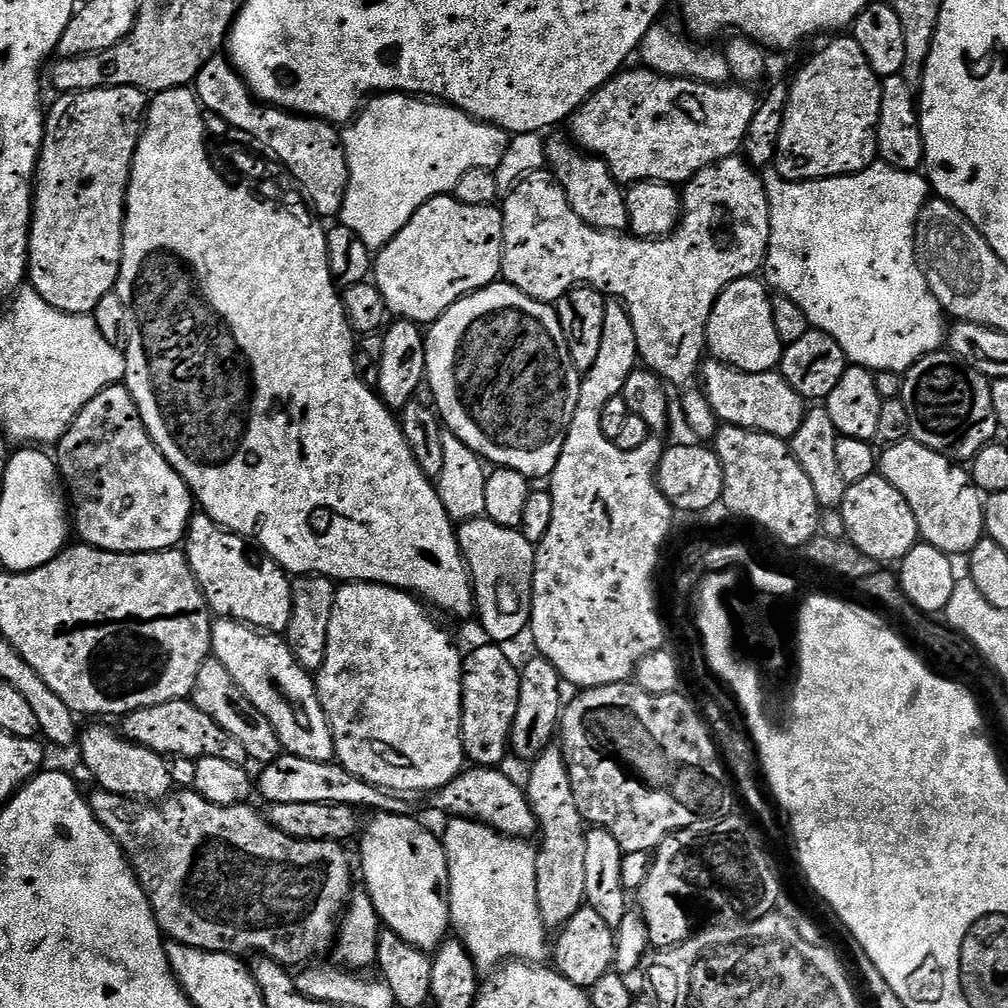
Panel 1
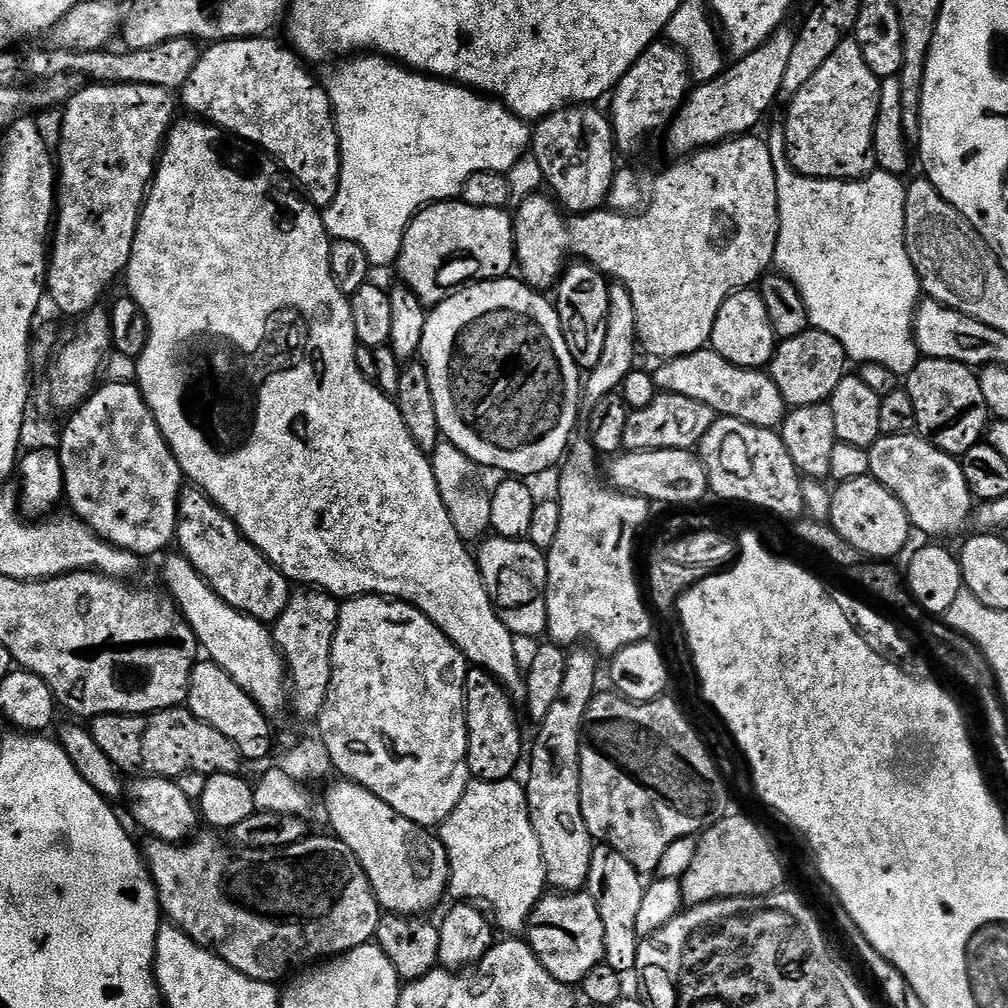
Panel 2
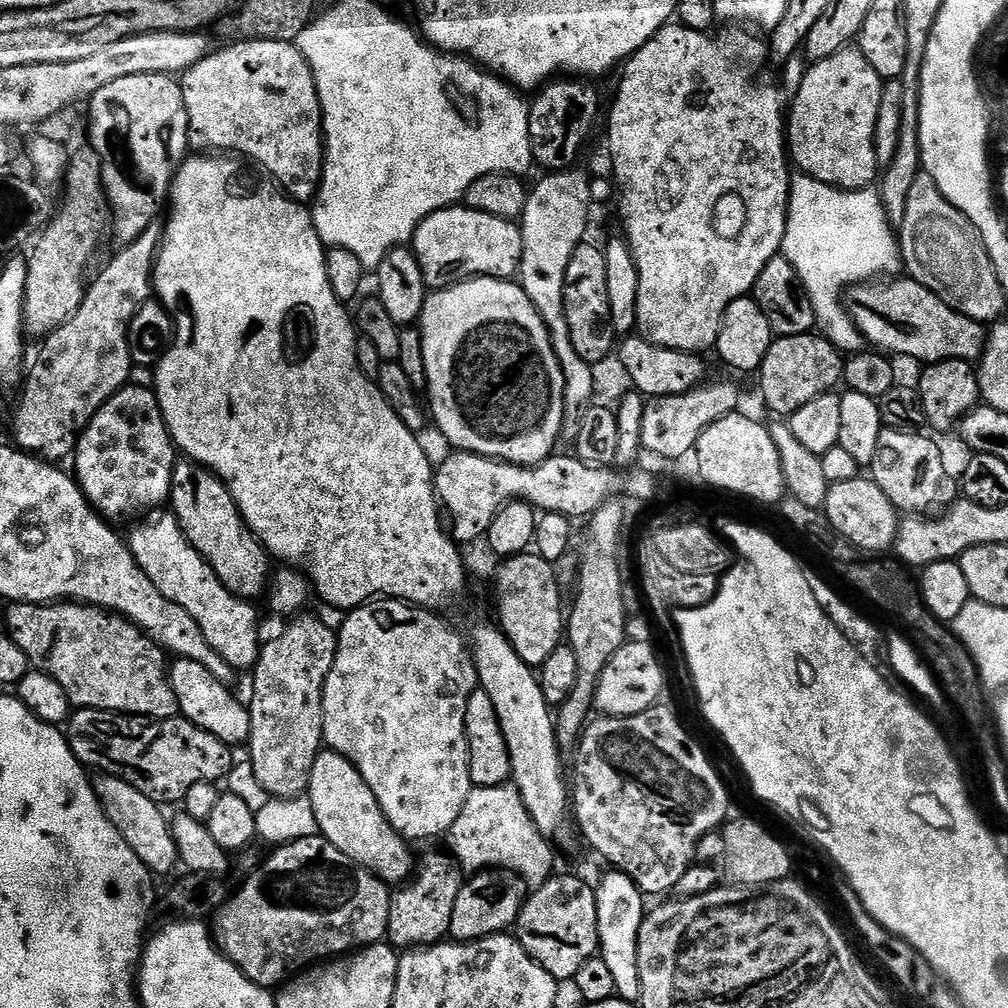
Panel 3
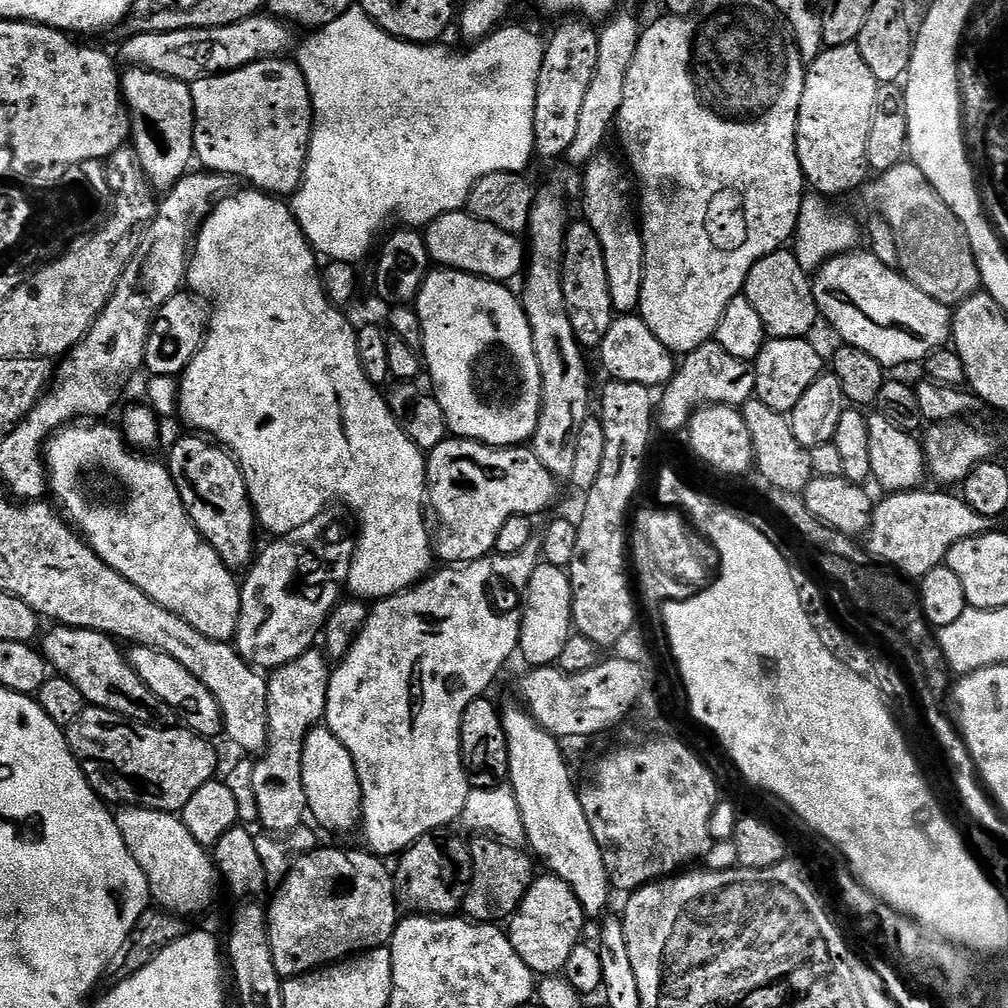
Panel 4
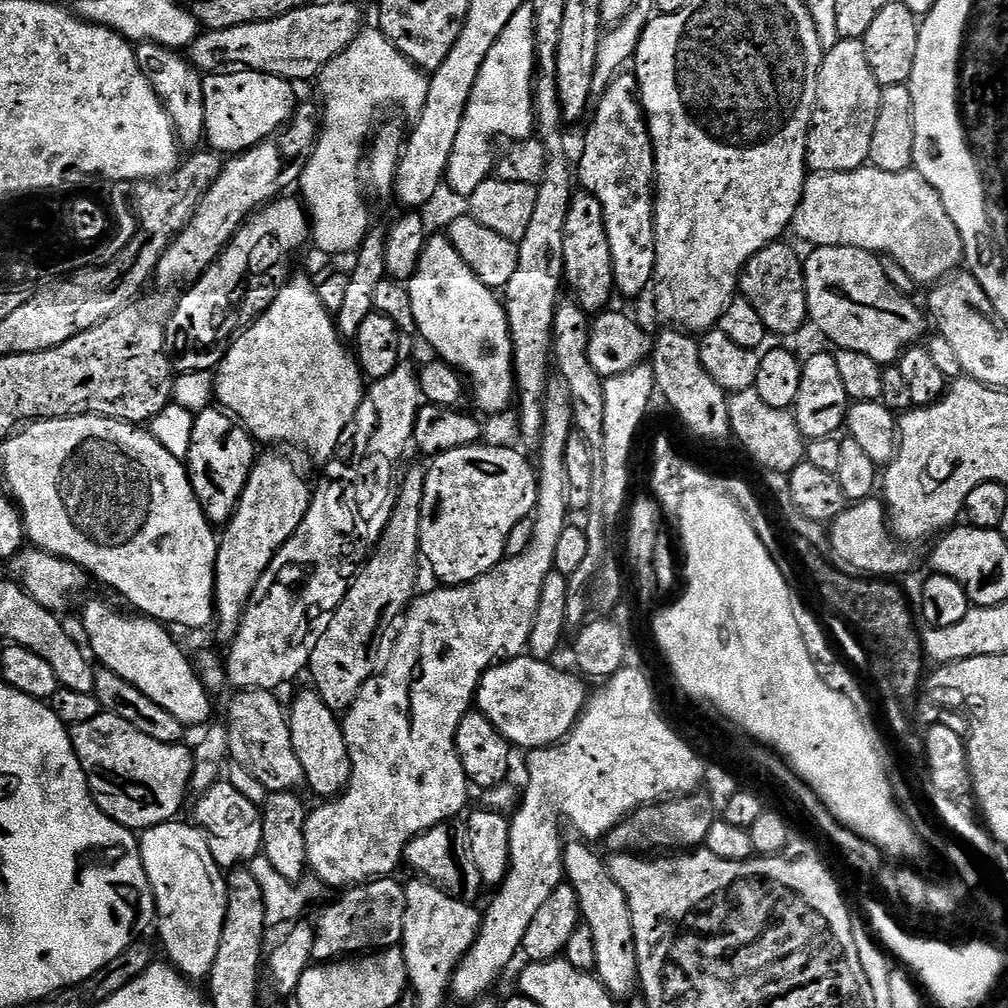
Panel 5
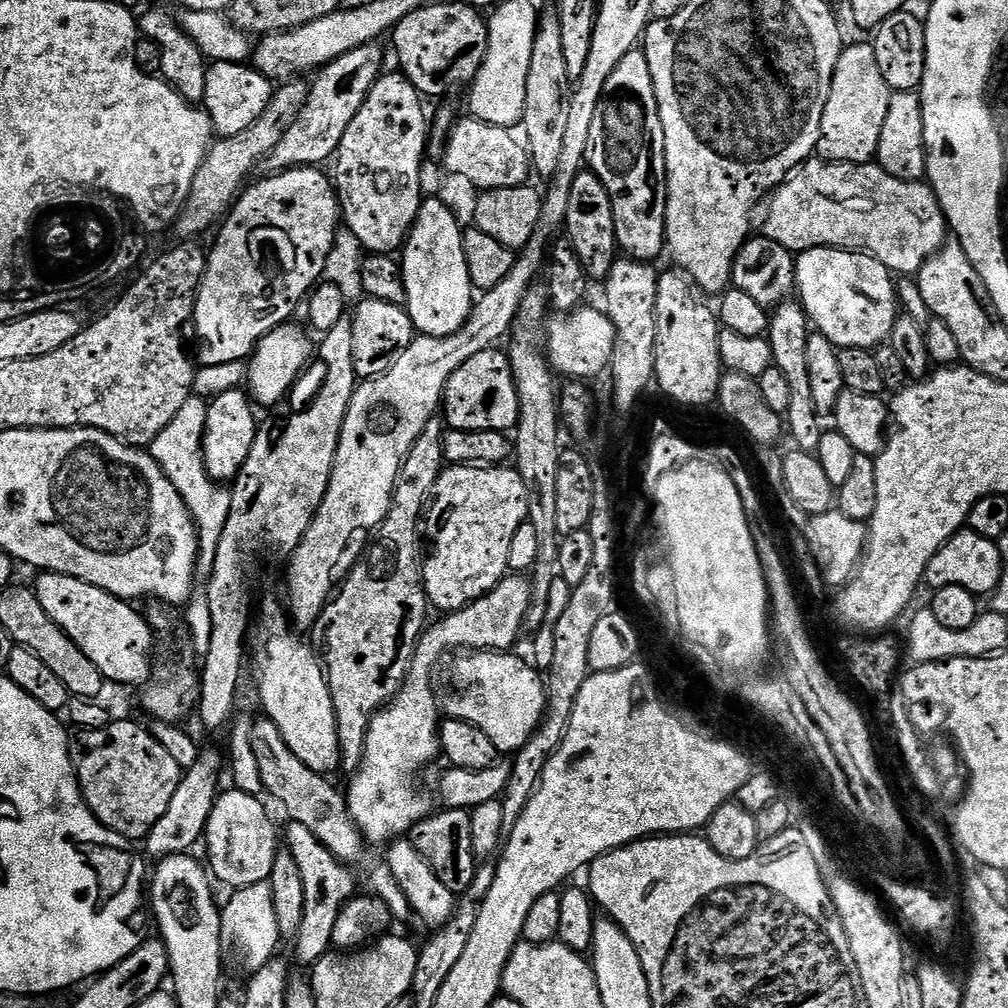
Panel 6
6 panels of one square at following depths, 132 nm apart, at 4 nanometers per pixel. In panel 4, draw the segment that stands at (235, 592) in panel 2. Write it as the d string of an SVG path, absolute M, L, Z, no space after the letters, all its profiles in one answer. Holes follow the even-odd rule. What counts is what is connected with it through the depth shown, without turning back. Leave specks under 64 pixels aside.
M188 434L172 448L166 457L178 492L194 526L205 542L216 551L226 567L233 570L247 569L258 552L256 532L258 521L248 497L248 484L239 463L231 452L218 446L217 441L204 434Z

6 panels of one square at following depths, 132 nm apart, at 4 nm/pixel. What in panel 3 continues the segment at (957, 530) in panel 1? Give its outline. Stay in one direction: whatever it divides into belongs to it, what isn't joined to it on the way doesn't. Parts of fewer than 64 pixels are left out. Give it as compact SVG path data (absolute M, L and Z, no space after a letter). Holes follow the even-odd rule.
M884 428L878 434L878 448L870 465L870 479L890 498L890 502L904 514L932 514L943 510L958 496L958 488L948 477L940 448L924 434L899 432Z

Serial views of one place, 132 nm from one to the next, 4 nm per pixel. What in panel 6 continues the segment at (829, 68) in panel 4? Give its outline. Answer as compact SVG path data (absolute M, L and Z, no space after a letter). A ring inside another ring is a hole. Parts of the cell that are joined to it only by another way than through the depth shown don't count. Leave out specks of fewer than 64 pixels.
M871 43L852 44L849 48L847 45L838 58L830 98L826 98L826 110L822 110L822 126L816 143L819 159L831 160L834 164L873 163L892 94L892 89L886 86L886 78L882 78Z

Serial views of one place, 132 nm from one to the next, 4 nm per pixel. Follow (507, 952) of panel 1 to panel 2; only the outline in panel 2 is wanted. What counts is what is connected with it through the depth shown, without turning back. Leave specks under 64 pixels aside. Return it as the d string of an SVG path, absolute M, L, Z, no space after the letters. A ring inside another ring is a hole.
M516 778L498 782L472 780L466 794L462 794L462 802L458 802L458 806L454 806L452 813L439 825L438 835L448 855L448 892L456 895L457 901L475 902L487 909L495 927L499 931L501 928L504 934L523 933L534 906L546 892L542 846L538 846L538 834L534 834L528 813L525 785L521 781L519 784Z

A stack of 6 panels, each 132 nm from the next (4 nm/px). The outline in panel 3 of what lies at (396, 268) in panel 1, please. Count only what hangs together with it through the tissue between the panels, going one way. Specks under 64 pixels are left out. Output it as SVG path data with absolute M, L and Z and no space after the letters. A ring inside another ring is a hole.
M467 206L443 208L430 214L416 227L412 235L410 247L416 253L418 266L422 266L425 284L433 289L455 284L465 278L477 276L494 276L497 280L515 277L520 271L522 258L522 234L519 223L502 218L494 218L494 214L482 214Z

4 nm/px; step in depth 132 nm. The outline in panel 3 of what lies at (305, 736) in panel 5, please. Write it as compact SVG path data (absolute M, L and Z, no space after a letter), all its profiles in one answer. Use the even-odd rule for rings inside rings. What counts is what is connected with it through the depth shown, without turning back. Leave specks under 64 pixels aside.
M331 750L321 751L312 767L306 793L317 815L319 835L324 836L346 858L372 872L389 886L400 886L413 875L414 860L409 841L394 830L386 814L374 798L374 790L366 786L362 774L342 754Z

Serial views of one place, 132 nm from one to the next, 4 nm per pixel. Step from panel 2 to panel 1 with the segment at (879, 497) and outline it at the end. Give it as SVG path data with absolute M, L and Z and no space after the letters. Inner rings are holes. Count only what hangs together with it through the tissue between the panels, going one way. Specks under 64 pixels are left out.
M879 474L850 484L838 510L842 514L845 537L858 546L862 554L870 554L875 560L899 562L920 540L918 522L914 510L910 510L910 502L906 502L906 498L902 498L902 494Z

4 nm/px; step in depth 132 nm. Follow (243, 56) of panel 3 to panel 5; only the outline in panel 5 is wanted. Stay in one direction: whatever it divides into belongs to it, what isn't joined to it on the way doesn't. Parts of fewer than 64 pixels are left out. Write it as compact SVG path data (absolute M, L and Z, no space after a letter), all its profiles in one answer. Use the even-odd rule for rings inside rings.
M221 70L204 76L204 140L217 154L239 154L284 127L298 107L293 81L265 72Z

